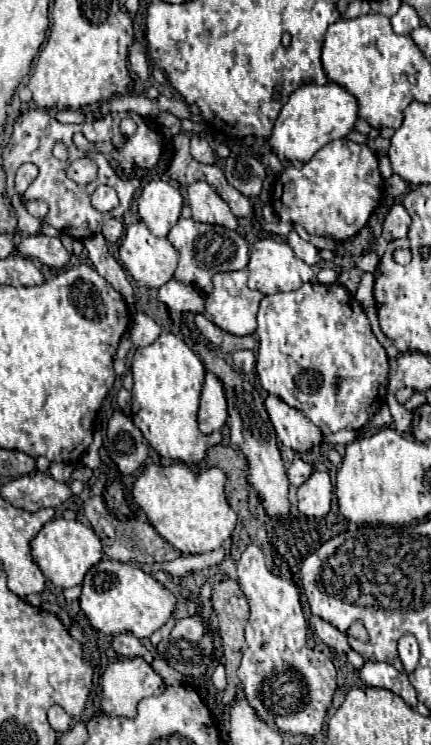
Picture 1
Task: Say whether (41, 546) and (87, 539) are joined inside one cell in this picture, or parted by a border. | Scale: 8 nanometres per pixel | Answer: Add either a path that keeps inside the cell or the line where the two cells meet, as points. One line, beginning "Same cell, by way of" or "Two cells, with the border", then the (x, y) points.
Same cell, by way of (55, 544)

